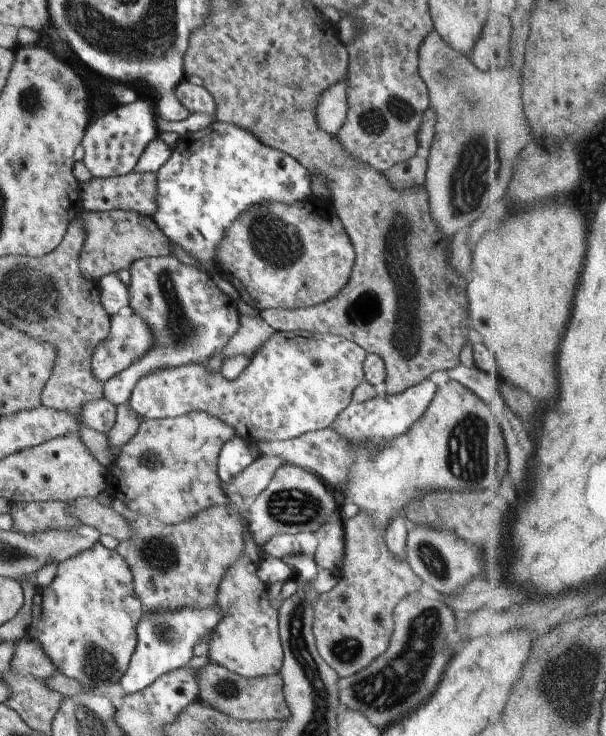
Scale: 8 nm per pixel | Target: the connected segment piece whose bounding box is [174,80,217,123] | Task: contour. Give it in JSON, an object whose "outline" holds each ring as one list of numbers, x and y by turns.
{"outline":[[187,80,181,81,174,90,174,96,178,98,178,102,188,110,189,114,193,114,195,112,201,112,208,114,212,119,212,123,217,120,216,117,216,102,205,88,194,85]]}

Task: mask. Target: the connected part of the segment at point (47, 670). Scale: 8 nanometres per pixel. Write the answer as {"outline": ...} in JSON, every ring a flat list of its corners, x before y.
{"outline":[[22,638,18,642,15,654,10,660,10,668,20,672,22,676,36,676,41,679,48,679,57,672,56,666,52,664,52,660,48,660,40,644,28,638]]}

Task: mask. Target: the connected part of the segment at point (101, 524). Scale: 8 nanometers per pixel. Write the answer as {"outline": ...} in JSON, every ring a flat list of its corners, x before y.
{"outline":[[96,497,74,499,70,504,70,514,84,525,100,530,101,534,116,536,119,541,128,540,132,534,130,522,112,507,102,506]]}

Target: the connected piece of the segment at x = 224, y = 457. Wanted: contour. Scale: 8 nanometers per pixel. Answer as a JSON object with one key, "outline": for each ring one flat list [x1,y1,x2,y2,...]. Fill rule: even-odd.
{"outline":[[234,433,234,436,222,446,220,456,218,456,217,468,219,478,226,484,230,484,230,480,234,476,244,472,252,460,250,450,248,450,249,444]]}

